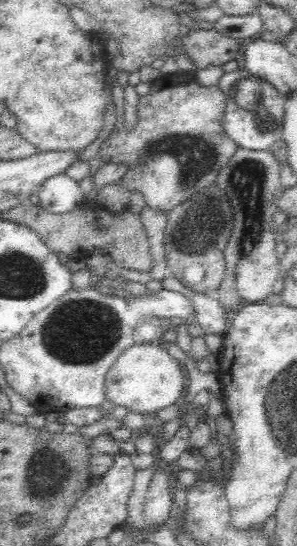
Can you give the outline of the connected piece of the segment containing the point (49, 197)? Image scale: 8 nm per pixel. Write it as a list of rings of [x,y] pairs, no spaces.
[[[64,173],[47,178],[37,190],[40,198],[39,206],[51,214],[65,214],[80,205],[84,205],[84,197],[78,183]]]

